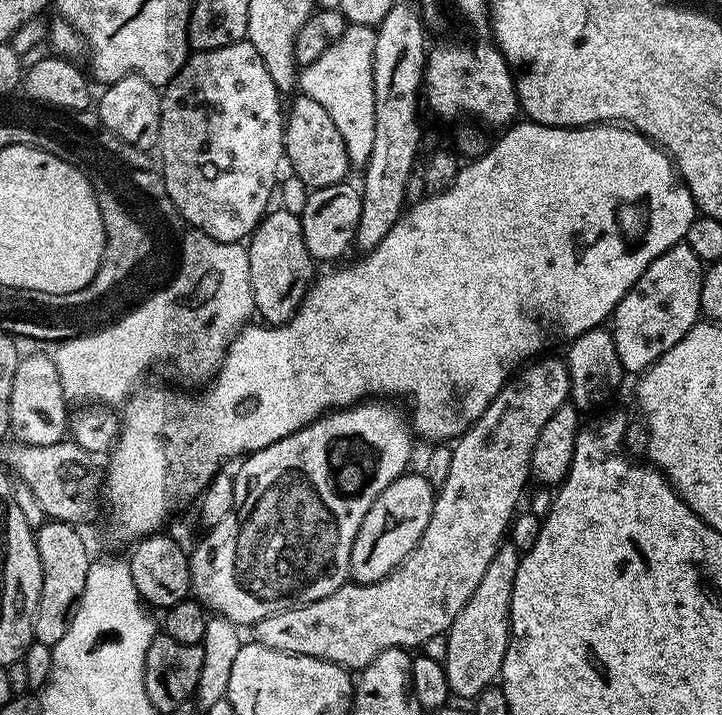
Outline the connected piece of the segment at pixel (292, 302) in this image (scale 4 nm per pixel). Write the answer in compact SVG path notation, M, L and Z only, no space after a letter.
M273 207L260 221L256 231L247 241L246 247L250 258L250 286L259 319L268 326L290 322L290 318L294 318L294 314L300 309L304 295L311 288L314 279L314 271L312 272L314 261L306 250L306 238L302 234L300 217L290 214L285 208Z

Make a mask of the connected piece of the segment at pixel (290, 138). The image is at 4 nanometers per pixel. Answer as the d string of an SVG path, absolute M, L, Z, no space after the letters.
M303 94L292 98L292 106L287 107L284 121L284 154L287 163L292 163L291 175L302 178L309 190L341 183L347 177L344 175L350 171L350 165L346 142L342 142L342 134L338 134L334 118L330 118L330 114L326 114L326 106L322 106L322 102L314 102L314 98Z

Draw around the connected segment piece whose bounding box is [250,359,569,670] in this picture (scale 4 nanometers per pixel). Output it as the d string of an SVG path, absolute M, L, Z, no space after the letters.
M563 359L543 360L529 363L523 370L517 371L509 379L508 383L505 384L504 389L492 399L488 409L451 445L453 458L450 463L450 472L446 476L444 484L438 488L438 495L432 501L432 517L430 518L430 522L426 526L422 538L414 546L414 550L399 566L386 578L382 578L373 584L346 582L338 590L334 590L334 594L326 594L326 598L318 598L318 602L300 604L296 608L287 608L281 612L270 614L266 618L259 620L257 624L251 625L251 639L255 643L266 646L270 650L289 652L295 656L313 656L319 660L336 664L339 668L363 670L366 666L370 666L370 662L374 662L374 658L378 658L378 654L382 654L382 650L390 650L391 648L416 650L430 638L445 635L448 627L454 622L454 618L458 618L458 610L462 610L462 606L466 606L466 602L470 602L470 594L474 594L478 582L482 582L482 574L486 574L486 566L490 566L490 558L494 558L494 554L499 550L501 544L505 543L506 533L509 531L512 518L518 511L518 505L516 503L519 502L520 495L524 492L524 483L530 480L532 451L542 434L542 426L546 426L546 422L550 422L550 414L554 414L554 410L558 410L569 399L567 363Z

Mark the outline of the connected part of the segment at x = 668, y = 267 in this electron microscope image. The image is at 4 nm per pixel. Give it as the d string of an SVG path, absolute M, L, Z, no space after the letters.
M686 242L675 244L670 250L658 254L650 266L634 282L634 286L616 304L616 311L610 317L610 331L614 338L614 346L618 346L618 358L622 362L625 373L643 374L647 372L655 360L662 358L670 346L674 346L701 319L700 299L702 298L702 282L706 271L705 261L690 250Z

